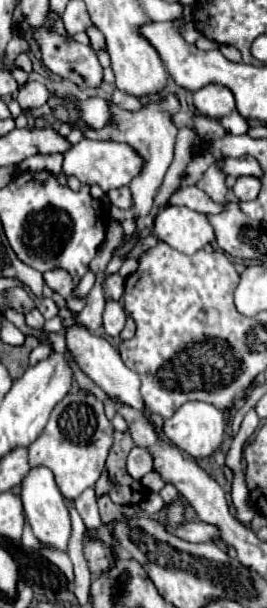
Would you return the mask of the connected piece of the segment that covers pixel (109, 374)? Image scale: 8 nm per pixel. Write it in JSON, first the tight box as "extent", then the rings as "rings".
{"extent":[64,323,144,411],"rings":[[[78,323],[72,325],[72,327],[68,327],[68,329],[64,331],[64,335],[66,335],[66,343],[68,343],[68,351],[70,351],[72,359],[80,365],[80,369],[82,369],[106,395],[118,397],[122,403],[132,405],[134,409],[144,411],[144,403],[142,403],[142,397],[140,397],[140,379],[138,379],[138,375],[122,363],[118,351],[116,351],[104,337],[88,331],[84,325],[78,325]]]}

